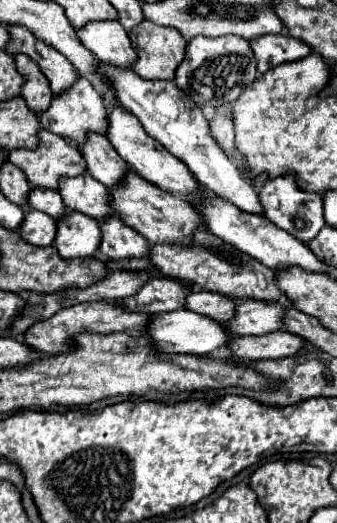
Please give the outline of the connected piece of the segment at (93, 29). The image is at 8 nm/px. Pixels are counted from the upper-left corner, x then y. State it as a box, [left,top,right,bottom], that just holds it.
[77,23,137,69]

